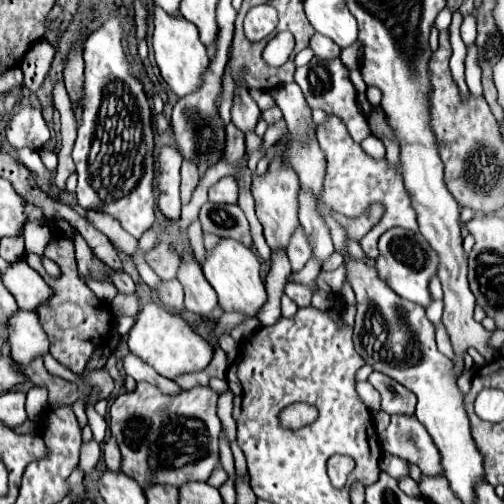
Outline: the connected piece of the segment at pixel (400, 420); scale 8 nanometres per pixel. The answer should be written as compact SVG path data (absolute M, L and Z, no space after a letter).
M391 415L390 423L380 440L384 452L414 463L424 475L442 473L440 453L415 415Z

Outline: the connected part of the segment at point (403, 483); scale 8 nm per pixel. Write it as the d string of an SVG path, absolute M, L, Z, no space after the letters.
M406 475L406 477L400 477L400 489L406 493L406 495L412 495L412 497L420 497L420 491L418 491L418 483Z

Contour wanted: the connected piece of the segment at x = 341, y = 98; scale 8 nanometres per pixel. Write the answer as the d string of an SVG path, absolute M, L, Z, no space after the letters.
M336 57L336 59L312 59L308 65L304 67L298 67L296 69L296 75L294 75L296 83L300 85L308 105L312 109L322 109L326 113L332 113L336 117L340 117L346 127L348 127L348 133L350 137L360 143L362 139L366 139L370 135L370 129L368 129L368 121L366 117L360 113L358 109L358 99L356 99L356 89L348 77L348 69L344 67L344 63Z

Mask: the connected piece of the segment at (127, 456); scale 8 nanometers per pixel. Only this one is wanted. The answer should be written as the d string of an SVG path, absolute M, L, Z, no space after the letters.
M138 383L132 393L118 395L110 407L110 429L122 451L122 471L136 479L140 487L152 483L180 487L188 481L208 481L218 465L218 437L222 431L216 401L218 393L212 387L164 395L148 383Z

